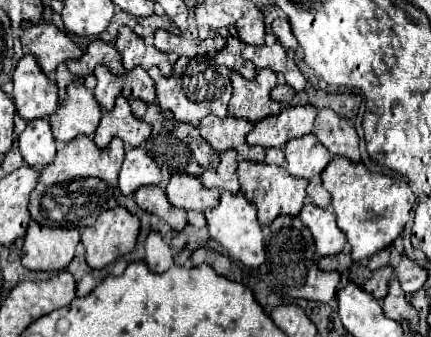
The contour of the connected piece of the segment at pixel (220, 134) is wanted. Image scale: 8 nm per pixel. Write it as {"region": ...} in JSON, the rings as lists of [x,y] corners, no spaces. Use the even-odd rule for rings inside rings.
{"region":[[[214,114],[206,116],[200,126],[200,136],[220,154],[224,150],[236,150],[242,160],[264,162],[264,148],[250,146],[246,142],[246,134],[252,130],[252,124],[242,118],[218,118]]]}

